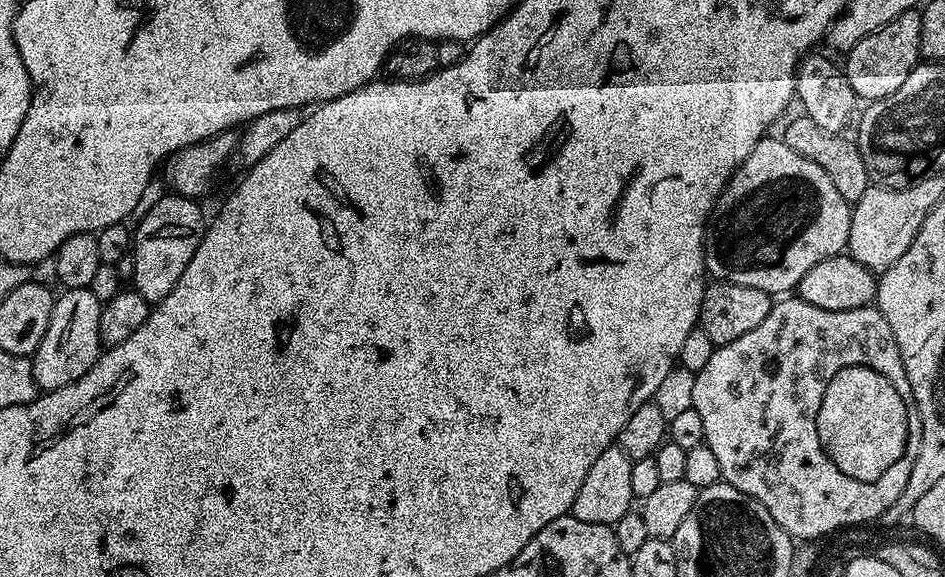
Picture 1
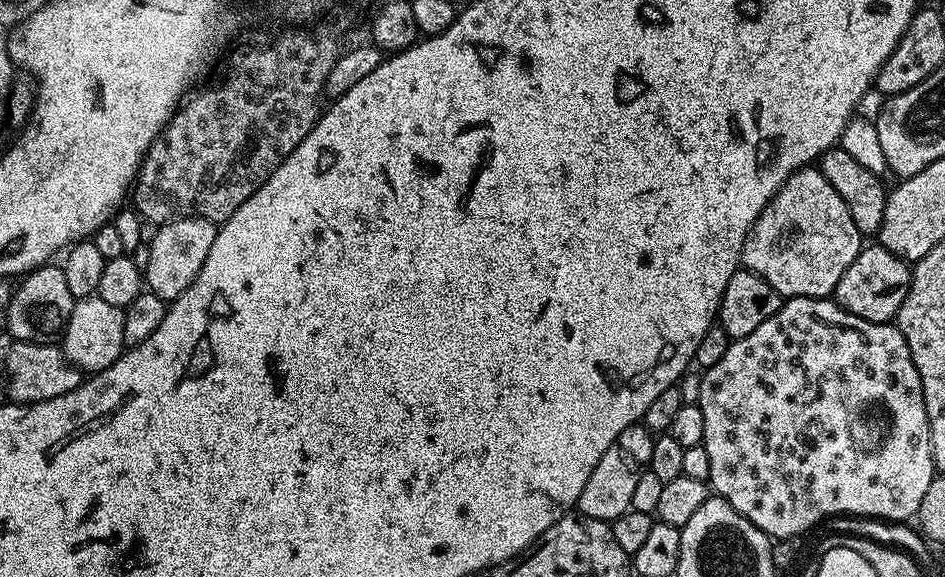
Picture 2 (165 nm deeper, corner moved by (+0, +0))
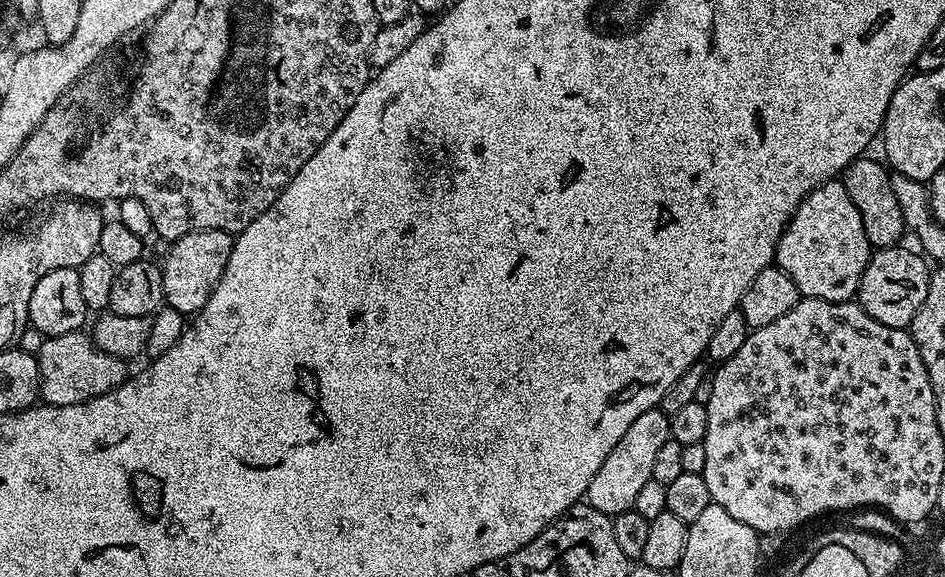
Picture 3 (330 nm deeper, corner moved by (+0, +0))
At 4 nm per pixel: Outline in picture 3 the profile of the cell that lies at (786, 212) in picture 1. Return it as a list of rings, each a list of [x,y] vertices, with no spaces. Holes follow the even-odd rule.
[[[834,179],[815,188],[796,207],[788,227],[780,236],[775,263],[791,278],[801,297],[842,304],[859,293],[860,279],[873,251],[866,238],[866,226],[862,226],[858,206],[850,202],[846,186],[839,179]]]

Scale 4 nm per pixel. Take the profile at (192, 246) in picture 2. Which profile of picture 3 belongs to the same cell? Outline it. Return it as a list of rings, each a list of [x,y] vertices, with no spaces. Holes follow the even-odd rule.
[[[222,230],[191,232],[171,241],[169,254],[162,260],[162,286],[164,304],[185,314],[195,314],[210,298],[214,286],[226,270],[226,262],[232,253],[233,233]]]

